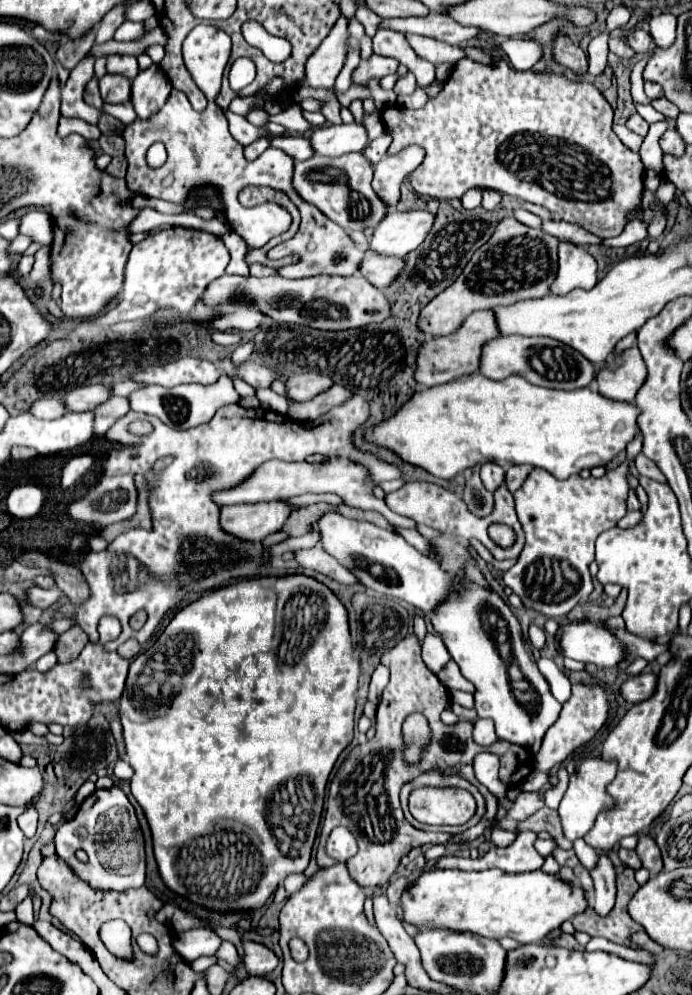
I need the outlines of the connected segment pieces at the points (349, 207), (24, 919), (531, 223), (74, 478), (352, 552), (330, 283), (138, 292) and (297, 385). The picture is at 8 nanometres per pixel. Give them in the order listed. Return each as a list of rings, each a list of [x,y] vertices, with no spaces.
[[[345,154],[339,158],[313,156],[295,166],[295,190],[303,200],[315,204],[325,216],[343,226],[345,230],[375,228],[389,212],[387,204],[371,188],[373,166],[363,154]]]
[[[28,895],[16,908],[17,920],[27,925],[34,922],[32,897]]]
[[[522,208],[515,210],[514,216],[519,222],[521,222],[529,227],[541,227],[541,224],[543,223],[542,219],[540,217],[538,217]]]
[[[80,455],[74,457],[65,464],[65,468],[61,474],[61,486],[63,489],[69,489],[83,477],[83,475],[91,470],[94,463],[94,458],[90,455]]]
[[[337,512],[325,514],[313,526],[313,530],[321,532],[323,550],[335,556],[339,564],[355,572],[355,576],[363,582],[363,586],[379,594],[397,596],[415,606],[417,610],[423,610],[425,614],[433,614],[447,600],[447,596],[457,590],[459,576],[445,572],[435,560],[425,558],[411,544],[407,544],[405,538],[399,536],[397,532],[377,528],[375,524],[369,522],[347,520]]]
[[[281,276],[247,278],[247,296],[255,296],[255,306],[279,324],[303,324],[317,330],[341,332],[385,322],[391,316],[391,304],[385,294],[357,276],[315,276],[303,280],[287,280]]]
[[[179,226],[159,230],[133,246],[125,268],[125,290],[119,304],[99,318],[89,320],[89,324],[109,328],[117,322],[147,318],[155,312],[155,308],[179,308],[179,312],[187,312],[187,308],[203,296],[205,288],[225,274],[227,264],[229,252],[221,238],[209,232]]]
[[[303,372],[303,374],[289,376],[285,386],[287,386],[289,398],[293,398],[297,402],[305,402],[305,400],[311,400],[311,398],[319,396],[321,392],[329,390],[333,386],[333,380],[319,372]]]

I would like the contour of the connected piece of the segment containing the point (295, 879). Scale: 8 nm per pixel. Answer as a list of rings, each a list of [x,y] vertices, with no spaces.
[[[299,874],[299,876],[289,876],[287,880],[285,880],[285,890],[289,892],[289,894],[295,894],[297,890],[301,890],[301,886],[305,884],[309,880],[309,876],[305,876],[305,874]]]

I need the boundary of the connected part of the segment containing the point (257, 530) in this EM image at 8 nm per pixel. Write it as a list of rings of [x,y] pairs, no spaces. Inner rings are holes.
[[[285,500],[233,504],[221,508],[221,524],[225,532],[243,540],[263,540],[265,536],[279,532],[285,520],[297,510]]]

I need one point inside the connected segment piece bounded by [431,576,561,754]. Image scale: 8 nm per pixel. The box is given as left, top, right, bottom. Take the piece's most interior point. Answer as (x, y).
(523, 709)

